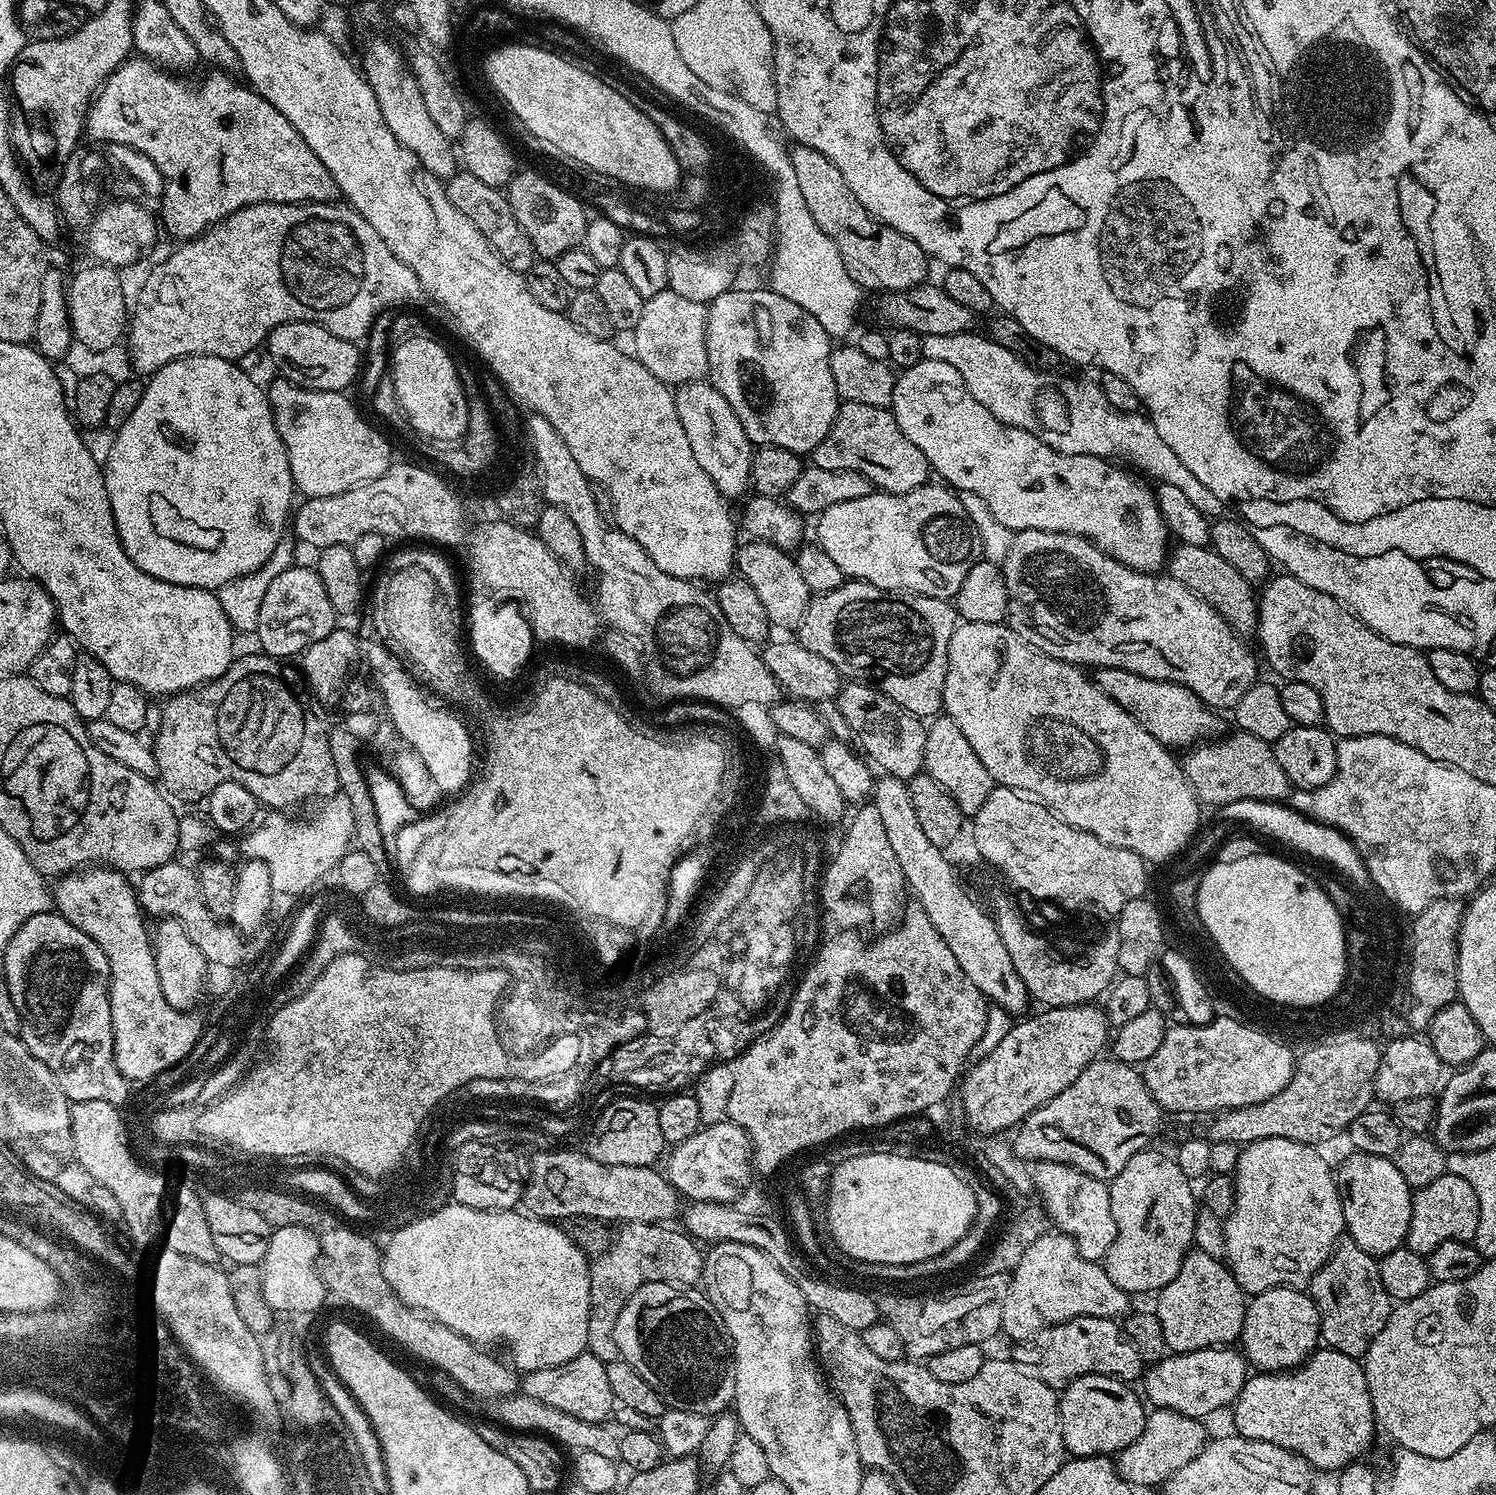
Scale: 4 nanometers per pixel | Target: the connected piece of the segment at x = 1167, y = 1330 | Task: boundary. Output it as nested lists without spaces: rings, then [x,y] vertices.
[[[1199,1250],[1188,1252],[1174,1282],[1170,1282],[1166,1287],[1160,1289],[1158,1299],[1160,1301],[1154,1308],[1154,1314],[1160,1320],[1164,1341],[1173,1353],[1232,1346],[1239,1341],[1240,1332],[1244,1328],[1246,1293],[1240,1289],[1224,1260],[1215,1260],[1210,1258],[1210,1254]]]

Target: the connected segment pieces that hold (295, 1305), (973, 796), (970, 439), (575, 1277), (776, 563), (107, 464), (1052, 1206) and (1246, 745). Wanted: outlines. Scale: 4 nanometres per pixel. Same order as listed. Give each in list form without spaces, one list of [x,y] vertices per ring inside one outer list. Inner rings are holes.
[[[282,1226],[272,1228],[268,1234],[266,1254],[260,1261],[260,1277],[262,1278],[262,1294],[272,1307],[273,1313],[294,1312],[293,1314],[315,1314],[326,1301],[326,1289],[316,1280],[312,1268],[316,1247],[307,1226]]]
[[[946,714],[935,717],[927,725],[923,771],[952,795],[960,811],[968,818],[982,810],[982,802],[990,798],[994,787],[990,770],[986,770],[986,766],[982,766],[982,758],[974,754],[974,746],[970,746],[970,742],[966,742],[966,734],[958,730],[958,722]]]
[[[923,359],[918,362],[918,366],[903,369],[896,377],[890,411],[892,417],[898,422],[902,434],[906,434],[906,438],[910,438],[910,442],[914,442],[914,446],[918,446],[918,450],[922,450],[922,454],[926,454],[929,469],[935,475],[937,472],[941,476],[937,477],[945,485],[951,486],[957,493],[978,494],[978,498],[982,498],[982,502],[986,502],[986,506],[990,506],[990,514],[994,514],[994,518],[998,518],[998,522],[1002,522],[1002,526],[1011,528],[1013,533],[1022,530],[1046,530],[1047,532],[1069,532],[1075,536],[1087,536],[1088,541],[1091,544],[1097,544],[1105,554],[1139,572],[1156,574],[1165,567],[1170,553],[1168,521],[1160,513],[1160,504],[1156,500],[1155,491],[1151,487],[1147,488],[1139,480],[1139,478],[1141,479],[1139,475],[1136,477],[1131,476],[1128,472],[1123,472],[1116,465],[1119,463],[1109,462],[1103,456],[1067,456],[1046,446],[1046,442],[1042,442],[1037,436],[1026,430],[1018,430],[1014,426],[1005,426],[1002,422],[998,422],[998,418],[994,418],[994,414],[990,414],[990,410],[986,410],[986,406],[982,406],[982,402],[978,402],[978,398],[974,398],[974,394],[970,394],[970,390],[966,390],[966,382],[962,382],[962,374],[958,374],[958,370],[954,370],[954,366],[950,366],[950,362]]]
[[[448,1202],[445,1208],[432,1213],[430,1220],[426,1214],[422,1214],[418,1221],[404,1228],[404,1233],[400,1231],[399,1236],[392,1241],[392,1249],[387,1256],[386,1282],[403,1304],[419,1310],[423,1315],[437,1320],[439,1324],[445,1324],[450,1330],[462,1334],[468,1340],[473,1340],[477,1346],[501,1344],[502,1347],[509,1348],[512,1351],[511,1363],[524,1372],[533,1372],[539,1368],[562,1366],[562,1362],[570,1362],[570,1358],[580,1356],[586,1350],[586,1322],[590,1310],[589,1263],[589,1257],[585,1256],[578,1246],[574,1246],[574,1242],[570,1242],[570,1238],[559,1223],[551,1220],[537,1220],[535,1216],[529,1216],[520,1210],[491,1212]]]
[[[741,543],[736,549],[735,571],[743,580],[750,582],[750,586],[754,586],[754,594],[758,594],[762,606],[766,606],[768,623],[773,629],[799,629],[808,609],[810,593],[795,559],[785,549],[775,548],[772,544],[748,543],[752,544]]]
[[[184,356],[180,360],[172,360],[166,366],[162,366],[159,370],[151,373],[150,379],[144,384],[144,393],[142,394],[142,402],[138,402],[138,406],[134,410],[134,414],[130,414],[130,418],[126,418],[126,422],[121,428],[115,429],[112,445],[108,448],[108,457],[103,457],[102,471],[104,473],[104,485],[106,486],[106,494],[110,498],[110,506],[114,514],[114,522],[116,523],[116,533],[120,536],[120,545],[126,550],[126,554],[130,558],[130,562],[134,562],[134,566],[138,566],[138,570],[142,570],[146,574],[150,574],[154,578],[158,578],[162,582],[170,582],[178,586],[190,586],[191,588],[206,588],[209,590],[218,590],[222,586],[226,586],[226,582],[234,582],[238,578],[242,578],[246,574],[250,574],[254,570],[258,570],[270,558],[270,554],[274,554],[274,548],[278,546],[281,539],[286,536],[286,529],[290,524],[290,513],[293,511],[292,492],[294,493],[294,485],[292,475],[290,474],[290,458],[286,454],[286,446],[282,442],[282,438],[278,434],[278,426],[274,426],[274,414],[268,405],[268,393],[263,387],[259,388],[246,373],[240,369],[239,363],[231,360],[223,360],[217,356]]]
[[[1037,1160],[1031,1165],[1032,1187],[1040,1191],[1049,1221],[1065,1236],[1076,1241],[1082,1258],[1103,1261],[1116,1237],[1114,1214],[1110,1214],[1108,1184],[1069,1164]]]
[[[1239,730],[1233,733],[1233,736],[1224,734],[1197,743],[1183,753],[1184,776],[1197,800],[1204,806],[1221,806],[1239,800],[1287,801],[1287,796],[1293,795],[1294,789],[1282,766],[1278,766],[1273,745],[1267,744],[1262,738],[1254,738],[1254,734]]]

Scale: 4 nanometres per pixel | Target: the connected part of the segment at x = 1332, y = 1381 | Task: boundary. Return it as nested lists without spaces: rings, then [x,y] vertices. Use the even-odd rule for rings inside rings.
[[[1324,1346],[1313,1352],[1312,1355],[1304,1361],[1303,1365],[1295,1370],[1252,1375],[1249,1375],[1247,1379],[1245,1379],[1242,1387],[1240,1387],[1239,1393],[1234,1400],[1234,1407],[1232,1408],[1236,1430],[1239,1435],[1245,1436],[1247,1440],[1261,1440],[1262,1442],[1270,1442],[1274,1446],[1282,1446],[1286,1450],[1290,1450],[1294,1454],[1306,1458],[1306,1462],[1311,1464],[1313,1469],[1320,1470],[1320,1468],[1325,1468],[1328,1472],[1333,1471],[1332,1473],[1346,1467],[1347,1464],[1357,1463],[1361,1458],[1367,1457],[1364,1455],[1367,1454],[1368,1447],[1372,1444],[1372,1435],[1378,1432],[1378,1425],[1376,1416],[1372,1413],[1372,1399],[1368,1393],[1368,1383],[1366,1382],[1364,1365],[1357,1357],[1347,1356],[1341,1352],[1334,1351],[1333,1348]]]

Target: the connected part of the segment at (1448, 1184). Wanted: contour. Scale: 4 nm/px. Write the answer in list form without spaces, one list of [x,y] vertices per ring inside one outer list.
[[[1445,1174],[1430,1186],[1415,1189],[1412,1198],[1412,1227],[1407,1243],[1420,1250],[1431,1250],[1447,1240],[1471,1242],[1478,1230],[1478,1198],[1470,1182],[1451,1174]]]

